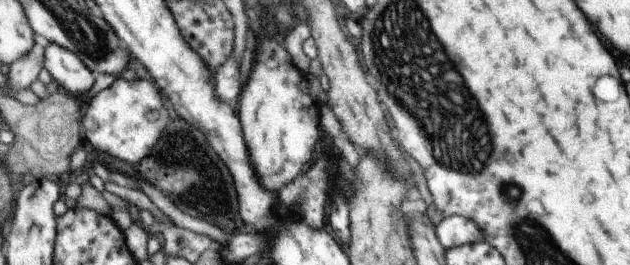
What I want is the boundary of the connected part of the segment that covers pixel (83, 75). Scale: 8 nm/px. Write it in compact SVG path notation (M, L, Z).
M50 43L45 52L45 68L60 89L63 89L85 102L97 81L93 71L75 52L56 43Z

